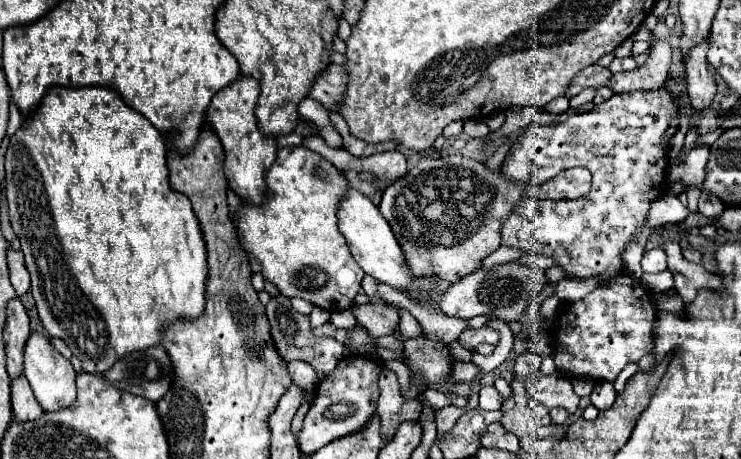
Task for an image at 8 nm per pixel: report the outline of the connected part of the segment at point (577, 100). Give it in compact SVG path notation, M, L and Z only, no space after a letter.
M589 87L570 99L572 101L572 107L577 108L585 103L593 102L594 96L594 89Z

